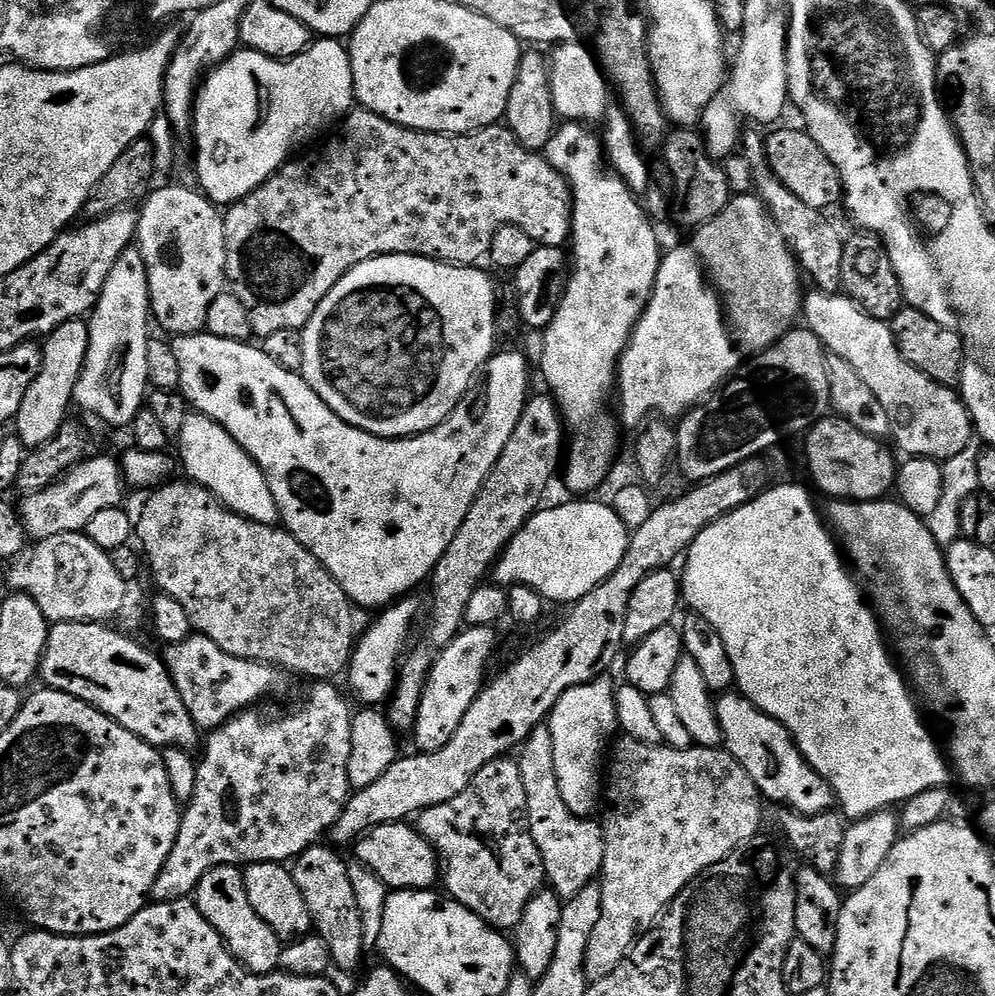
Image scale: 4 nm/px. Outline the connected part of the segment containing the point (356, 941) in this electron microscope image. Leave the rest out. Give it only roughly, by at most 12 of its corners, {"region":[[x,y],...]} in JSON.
{"region":[[307,848],[290,871],[333,965],[355,973],[366,945],[349,861]]}

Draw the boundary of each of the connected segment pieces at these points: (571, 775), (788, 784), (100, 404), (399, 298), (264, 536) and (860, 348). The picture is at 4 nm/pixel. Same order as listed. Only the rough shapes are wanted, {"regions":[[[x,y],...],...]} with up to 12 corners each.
{"regions":[[[614,684],[566,690],[548,715],[562,802],[591,817],[618,732]],[[739,691],[717,695],[723,747],[765,801],[833,807],[792,735]],[[139,247],[118,254],[87,321],[74,397],[131,425],[150,392],[152,299]],[[376,256],[300,375],[350,426],[436,428],[497,351],[480,266]],[[187,478],[134,524],[234,658],[332,682],[354,605],[288,529]],[[812,290],[802,320],[858,374],[905,457],[974,439],[956,388],[934,382],[851,296]]]}

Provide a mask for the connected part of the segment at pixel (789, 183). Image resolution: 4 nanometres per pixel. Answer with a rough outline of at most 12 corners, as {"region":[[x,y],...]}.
{"region":[[807,131],[766,140],[776,176],[806,206],[845,199],[834,162]]}

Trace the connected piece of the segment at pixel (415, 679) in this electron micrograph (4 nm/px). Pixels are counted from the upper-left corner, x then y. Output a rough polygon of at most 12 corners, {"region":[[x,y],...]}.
{"region":[[529,395],[506,450],[432,572],[424,641],[386,715],[415,729],[436,653],[545,503],[566,452],[551,395]]}

